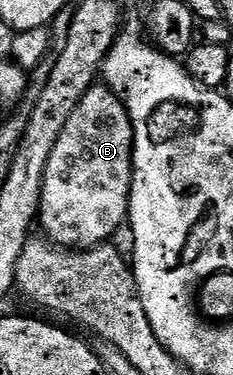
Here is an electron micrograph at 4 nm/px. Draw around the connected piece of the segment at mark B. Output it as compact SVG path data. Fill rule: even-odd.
M94 85L85 96L83 101L79 101L79 106L75 108L75 113L71 113L67 125L63 128L63 134L55 144L55 149L51 153L51 161L47 161L47 173L43 181L43 197L41 198L41 213L39 216L39 227L43 232L44 238L48 242L66 249L88 249L90 247L100 247L108 244L109 239L129 218L129 190L133 184L133 126L131 117L125 108L125 102L117 96L115 92L104 85Z

